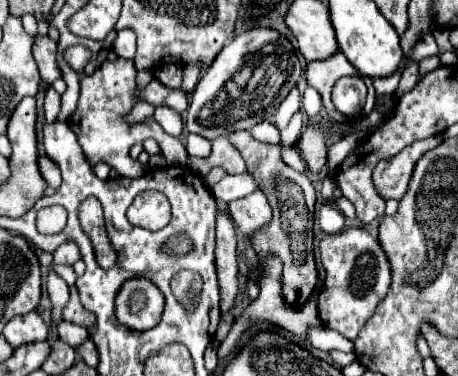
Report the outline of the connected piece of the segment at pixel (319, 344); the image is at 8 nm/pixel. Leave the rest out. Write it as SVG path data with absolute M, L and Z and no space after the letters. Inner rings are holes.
M313 328L309 342L313 348L323 350L323 352L331 352L331 350L341 350L341 352L351 352L353 350L353 342L347 342L339 336L339 332L329 330L329 328Z

